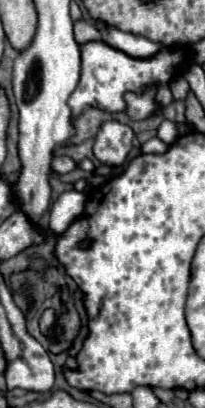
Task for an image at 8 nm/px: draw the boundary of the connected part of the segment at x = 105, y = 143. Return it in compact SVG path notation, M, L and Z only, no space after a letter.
M106 121L102 123L96 143L94 143L94 155L104 165L122 165L132 149L134 131L120 123L120 121Z

